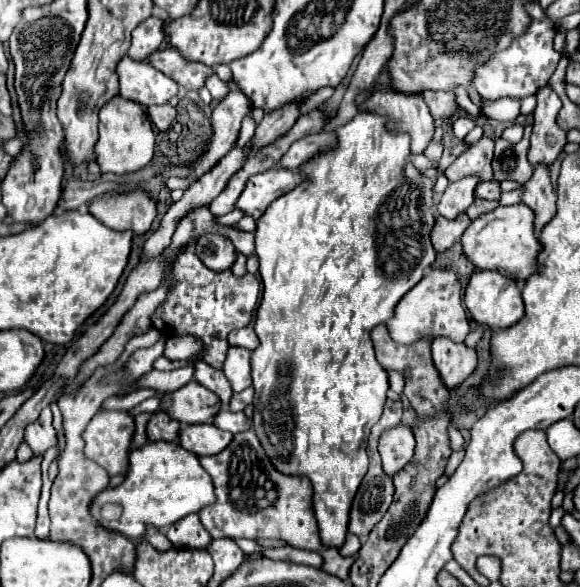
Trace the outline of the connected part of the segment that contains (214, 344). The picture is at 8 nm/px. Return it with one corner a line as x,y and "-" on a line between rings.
184,252
176,258
172,268
174,284
168,290
166,302
162,302
156,312
152,314
152,326
164,334
166,338
174,336
194,336
204,346
202,352
194,358
194,362
206,362
216,370
224,368
228,342
226,336
230,330
244,328
252,322
252,316
258,306
258,292
260,284
254,274
244,274
242,278
234,276
232,270
212,272
208,270
194,252

